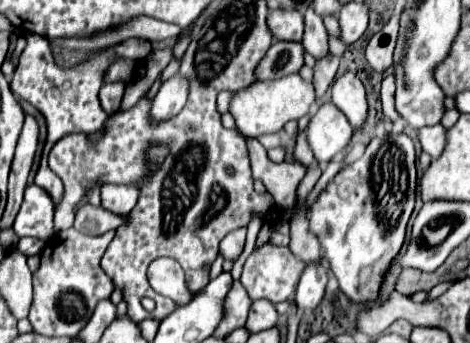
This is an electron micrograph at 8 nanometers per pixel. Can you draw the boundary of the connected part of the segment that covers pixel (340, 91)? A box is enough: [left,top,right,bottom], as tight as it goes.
[332,72,368,128]

